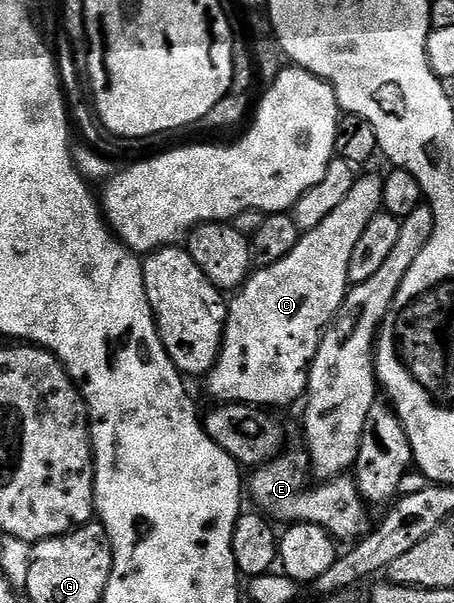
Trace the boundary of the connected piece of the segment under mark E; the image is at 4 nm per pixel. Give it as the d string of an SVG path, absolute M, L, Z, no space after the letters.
M303 450L281 453L262 467L257 467L252 475L252 499L259 510L273 520L281 519L284 525L309 523L326 529L337 541L359 541L368 534L369 504L360 496L355 478L341 477L317 482L317 487L308 487L310 460Z

